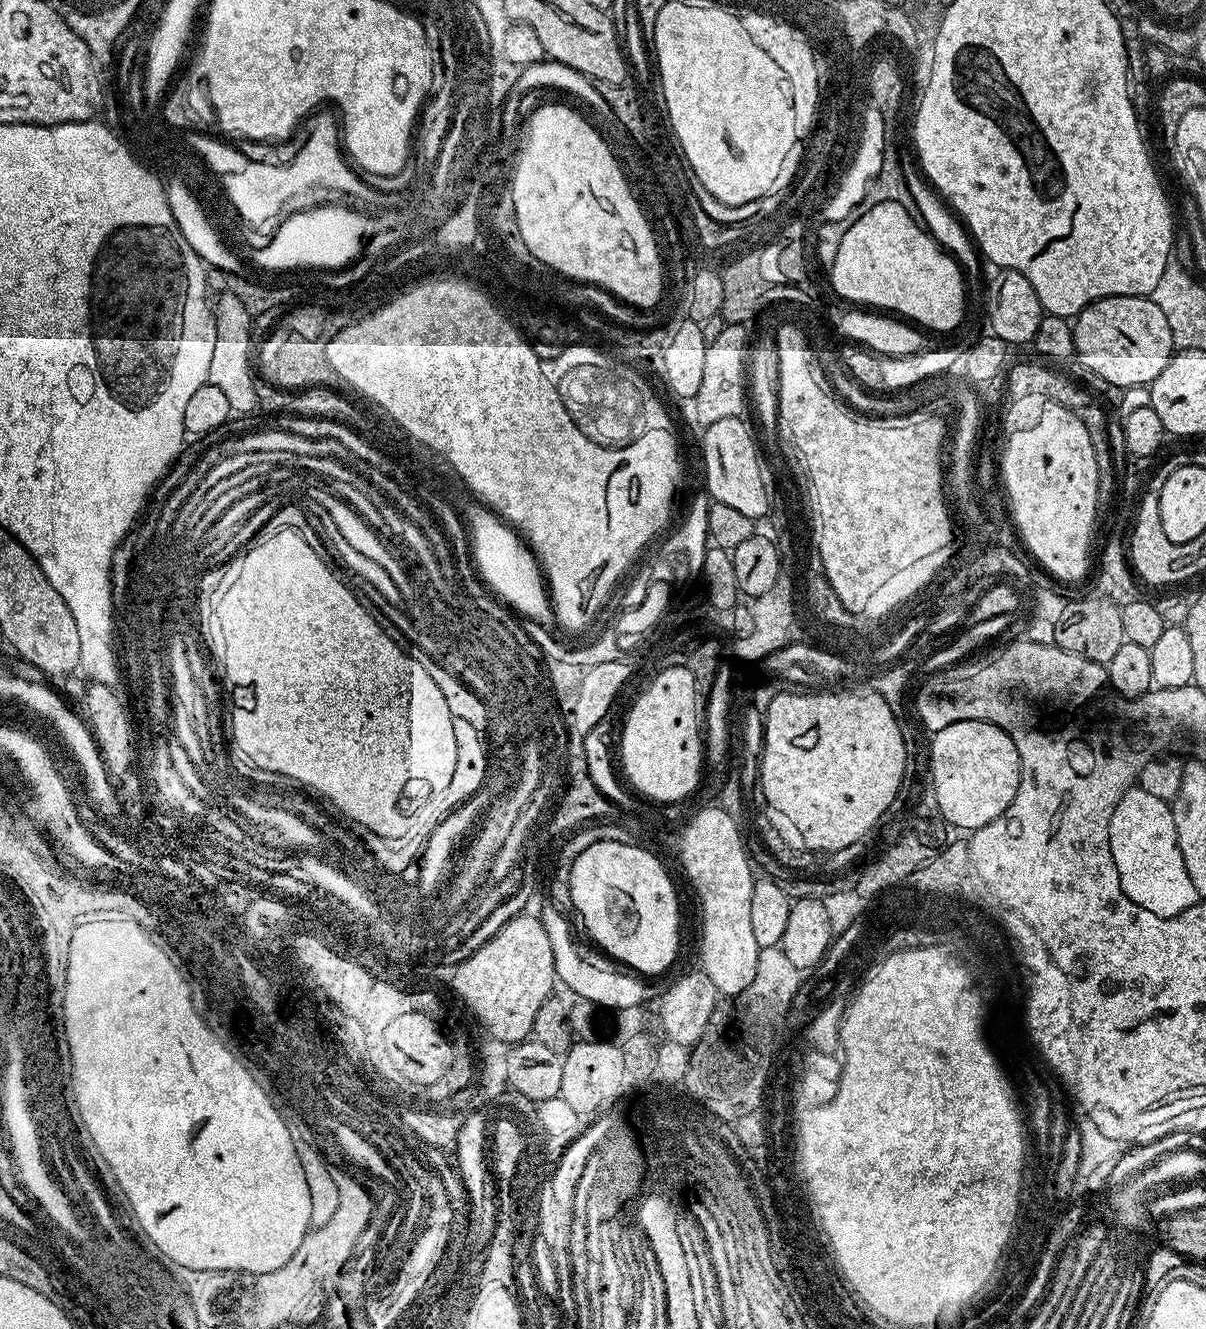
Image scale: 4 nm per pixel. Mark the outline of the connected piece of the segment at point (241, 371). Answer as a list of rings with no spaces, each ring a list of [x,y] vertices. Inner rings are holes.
[[[229,292],[219,293],[214,300],[216,317],[216,337],[214,338],[214,354],[210,357],[210,374],[208,383],[218,386],[222,395],[230,402],[233,413],[252,412],[258,407],[254,394],[254,372],[248,369],[248,359],[254,356],[252,324],[254,318],[246,312],[246,306],[234,298]]]

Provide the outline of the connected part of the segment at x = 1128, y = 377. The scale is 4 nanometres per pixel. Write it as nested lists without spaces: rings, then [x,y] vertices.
[[[1107,296],[1087,304],[1075,317],[1072,324],[1075,359],[1080,359],[1096,376],[1101,376],[1108,384],[1116,388],[1136,388],[1139,384],[1151,385],[1154,378],[1166,368],[1166,362],[1174,354],[1174,345],[1170,326],[1166,323],[1166,314],[1158,310],[1158,306],[1147,296]]]

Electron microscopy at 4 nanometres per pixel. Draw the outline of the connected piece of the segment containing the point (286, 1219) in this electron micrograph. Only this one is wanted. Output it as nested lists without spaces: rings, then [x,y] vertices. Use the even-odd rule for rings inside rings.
[[[88,918],[76,926],[73,936],[69,938],[66,943],[67,964],[65,966],[66,978],[64,982],[66,1006],[64,1026],[68,1034],[68,1041],[70,1042],[70,1050],[67,1052],[66,1056],[67,1059],[71,1060],[72,1069],[74,1070],[72,1085],[76,1091],[76,1097],[78,1098],[78,1110],[82,1110],[82,1122],[86,1122],[86,1130],[90,1130],[90,1138],[94,1138],[94,1142],[98,1145],[98,1151],[101,1152],[102,1158],[106,1158],[106,1163],[110,1165],[110,1170],[114,1170],[114,1178],[118,1178],[118,1186],[122,1186],[122,1194],[126,1194],[128,1206],[132,1208],[134,1218],[138,1218],[138,1226],[142,1226],[146,1238],[150,1238],[152,1247],[162,1250],[162,1254],[166,1254],[166,1258],[170,1258],[170,1262],[178,1262],[178,1266],[186,1266],[187,1268],[193,1268],[194,1270],[273,1272],[282,1266],[286,1266],[286,1262],[290,1262],[290,1258],[294,1258],[298,1255],[301,1249],[305,1247],[306,1237],[310,1231],[310,1186],[306,1186],[306,1174],[303,1172],[302,1162],[295,1152],[294,1142],[291,1141],[288,1121],[285,1113],[278,1107],[273,1093],[269,1091],[267,1087],[264,1089],[263,1086],[260,1085],[261,1077],[249,1067],[245,1057],[241,1055],[241,1053],[237,1051],[237,1049],[233,1047],[233,1045],[229,1043],[215,1027],[212,1029],[211,1026],[204,1021],[205,1013],[203,1011],[200,1013],[199,1010],[196,1009],[197,997],[194,995],[194,989],[190,985],[188,977],[183,974],[176,960],[173,959],[164,948],[160,949],[159,946],[156,945],[156,941],[158,940],[155,935],[152,935],[143,929],[142,926],[136,925],[135,922],[129,918],[120,921],[100,921],[97,918]]]

